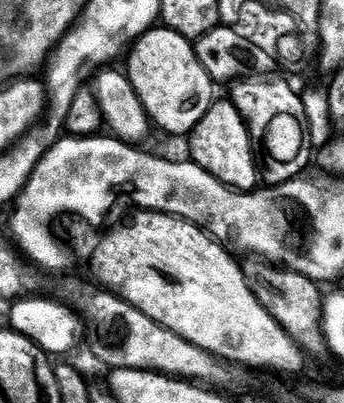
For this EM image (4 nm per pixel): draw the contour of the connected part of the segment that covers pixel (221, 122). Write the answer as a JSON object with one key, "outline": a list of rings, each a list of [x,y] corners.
{"outline":[[[215,99],[209,110],[200,118],[188,137],[190,143],[189,159],[204,170],[211,178],[224,182],[238,192],[253,192],[260,184],[260,169],[254,158],[254,147],[250,132],[246,129],[244,118],[229,99]]]}

